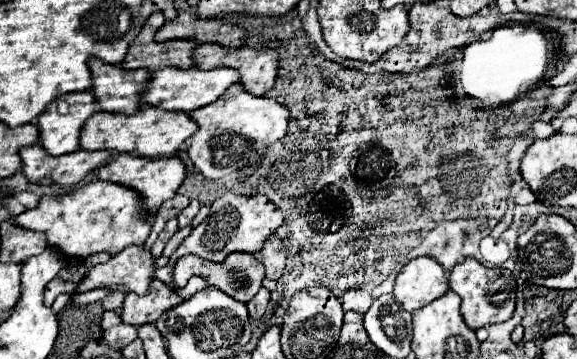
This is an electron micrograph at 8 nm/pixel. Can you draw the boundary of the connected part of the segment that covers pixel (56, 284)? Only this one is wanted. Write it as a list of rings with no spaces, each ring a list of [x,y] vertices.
[[[59,276],[54,278],[49,284],[48,288],[44,291],[44,304],[48,307],[51,307],[53,300],[57,298],[60,294],[74,294],[77,284],[66,282]]]

